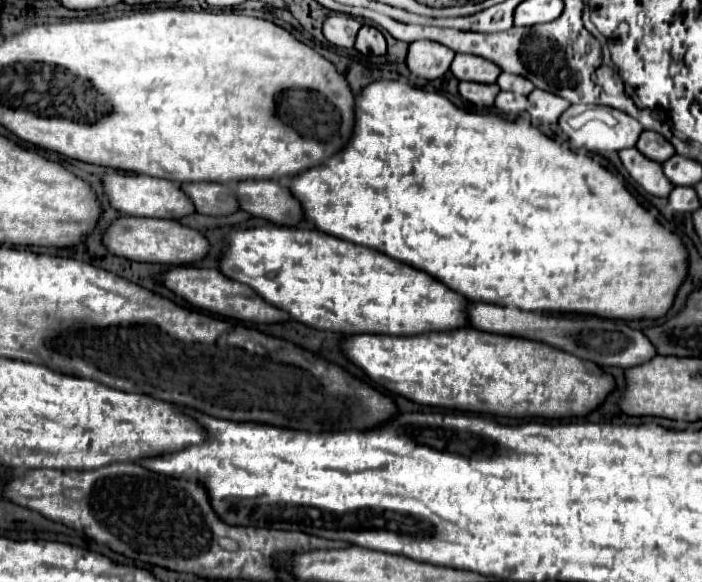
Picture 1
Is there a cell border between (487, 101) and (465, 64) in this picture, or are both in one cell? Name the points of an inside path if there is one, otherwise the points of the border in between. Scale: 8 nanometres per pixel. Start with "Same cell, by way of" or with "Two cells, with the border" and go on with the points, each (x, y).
Two cells, with the border (460, 82), (469, 81), (487, 84), (496, 83)

